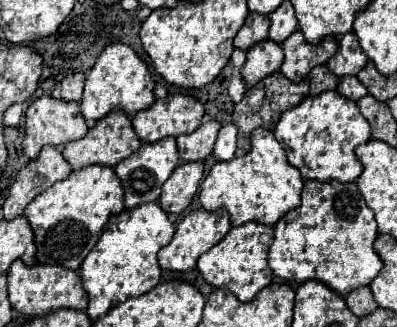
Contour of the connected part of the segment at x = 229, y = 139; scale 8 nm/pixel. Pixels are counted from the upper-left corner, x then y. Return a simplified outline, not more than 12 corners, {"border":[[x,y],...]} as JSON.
{"border":[[238,127],[220,129],[214,157],[230,161],[236,153]]}

